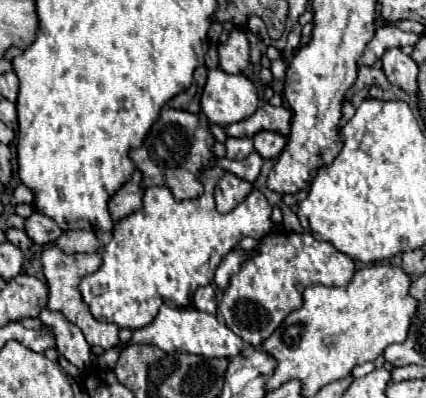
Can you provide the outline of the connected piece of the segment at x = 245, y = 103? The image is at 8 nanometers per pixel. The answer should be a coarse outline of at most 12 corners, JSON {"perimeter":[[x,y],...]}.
{"perimeter":[[209,71],[201,109],[227,127],[251,117],[257,89],[245,75]]}

